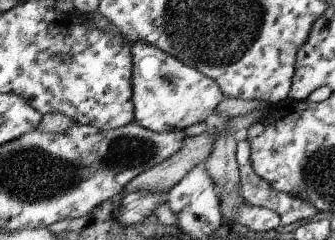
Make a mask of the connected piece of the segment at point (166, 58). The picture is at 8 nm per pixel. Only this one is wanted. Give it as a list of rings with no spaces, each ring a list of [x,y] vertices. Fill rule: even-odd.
[[[133,42],[131,54],[133,54],[131,101],[135,106],[133,122],[146,130],[159,133],[185,131],[185,128],[193,124],[204,122],[216,111],[217,104],[225,99],[215,80],[204,76],[159,47]]]

